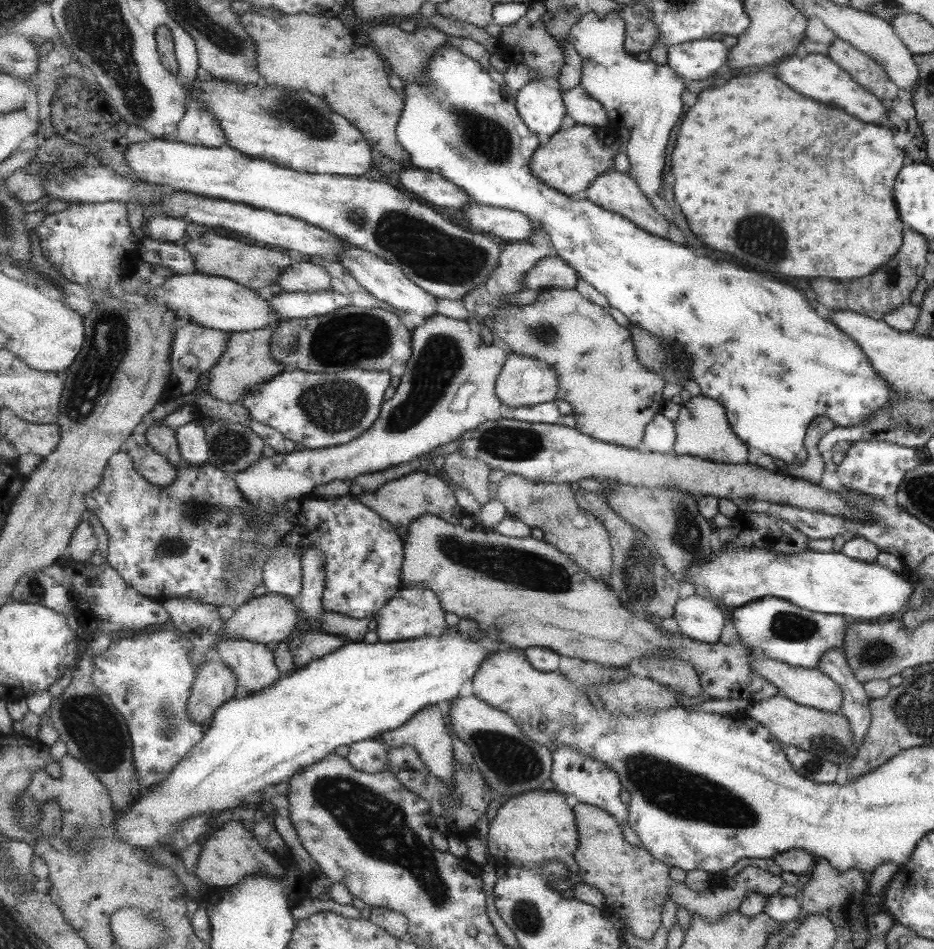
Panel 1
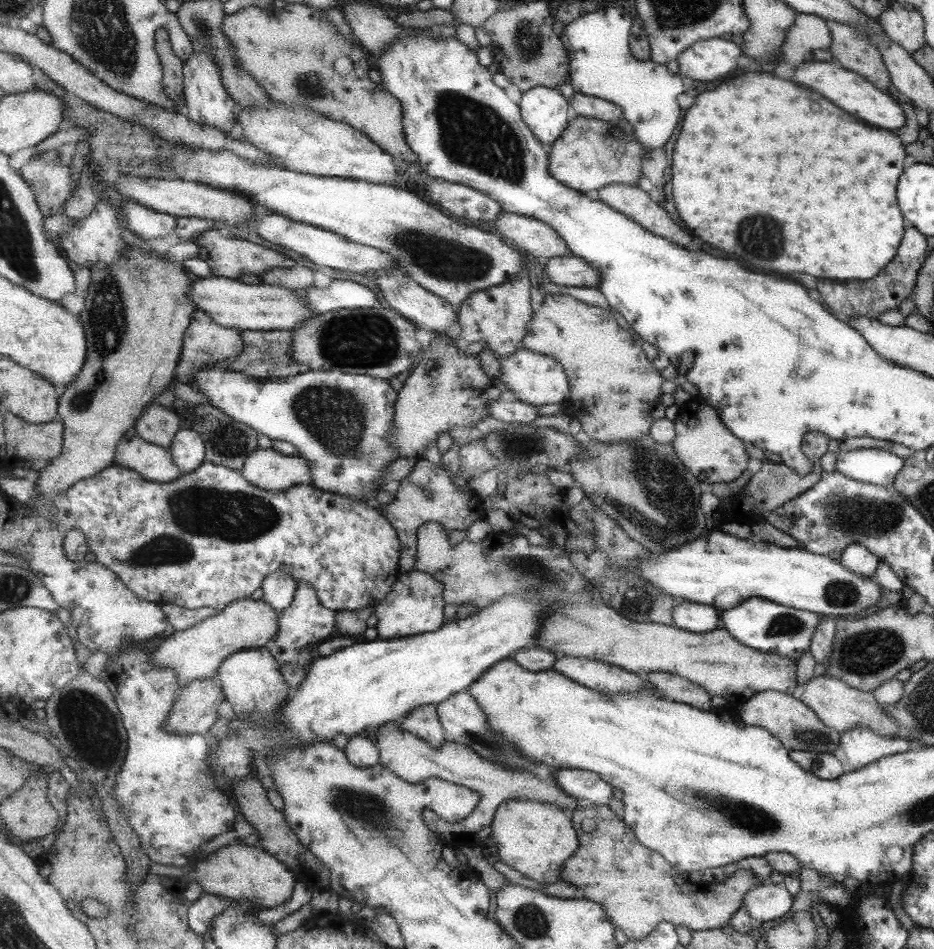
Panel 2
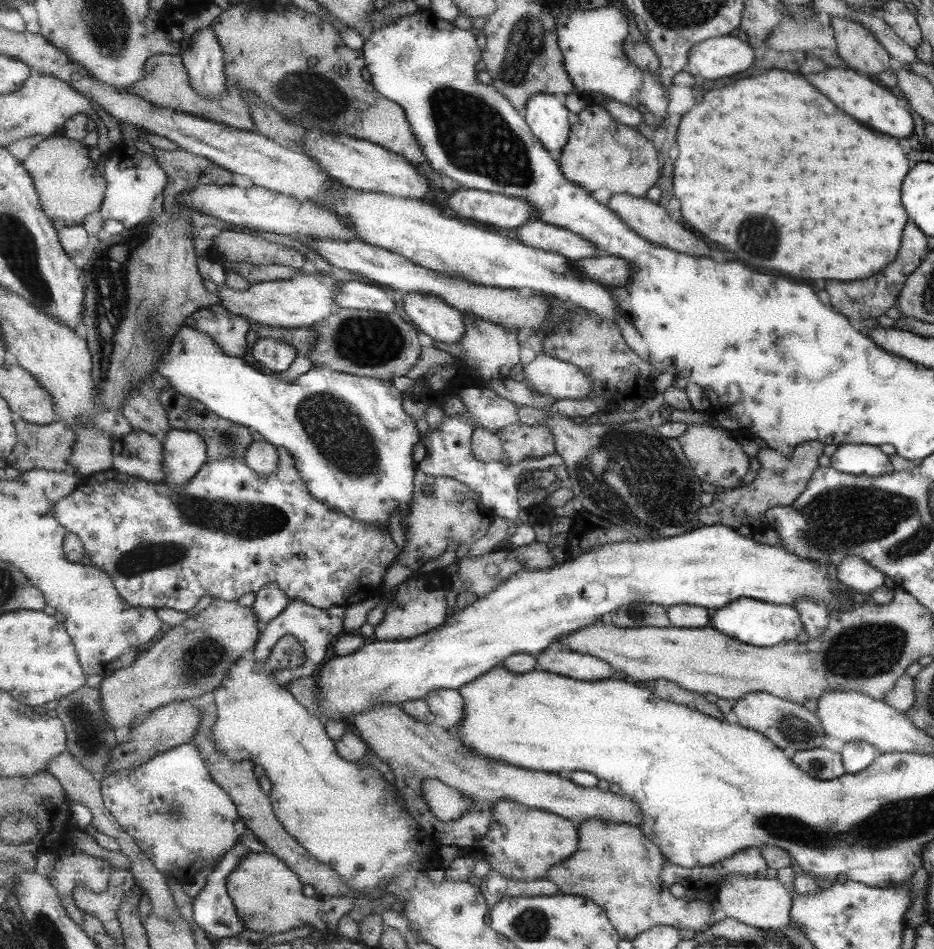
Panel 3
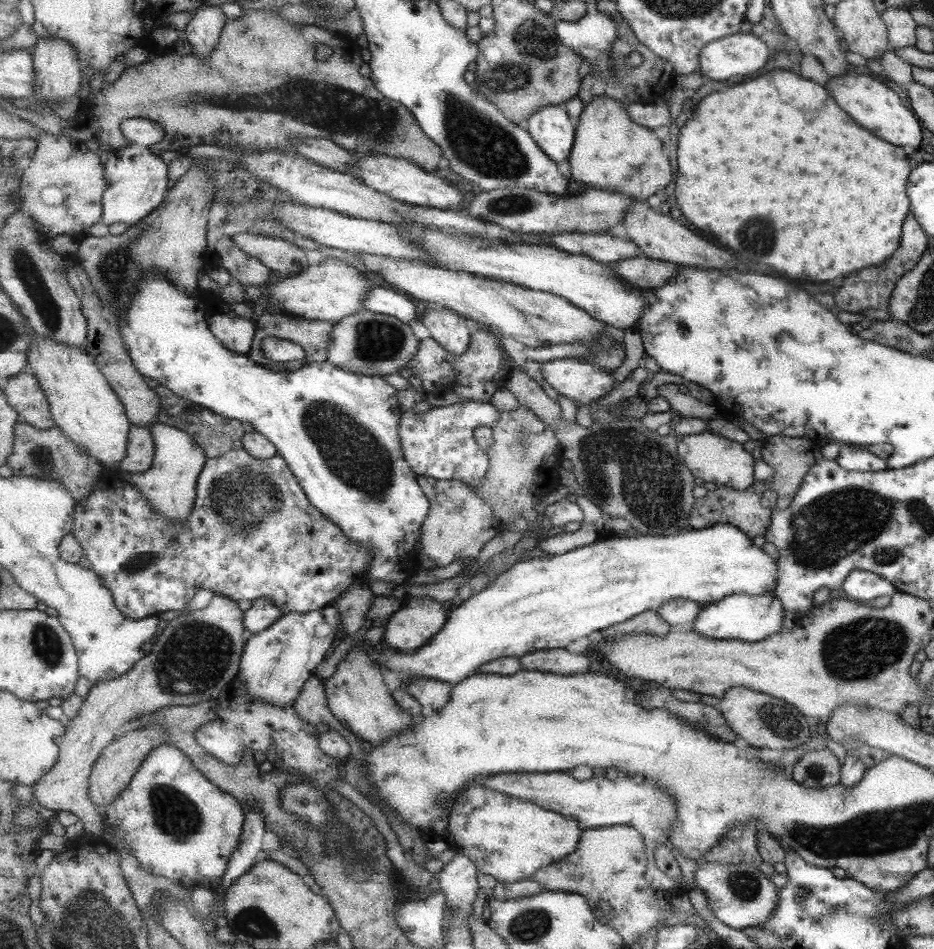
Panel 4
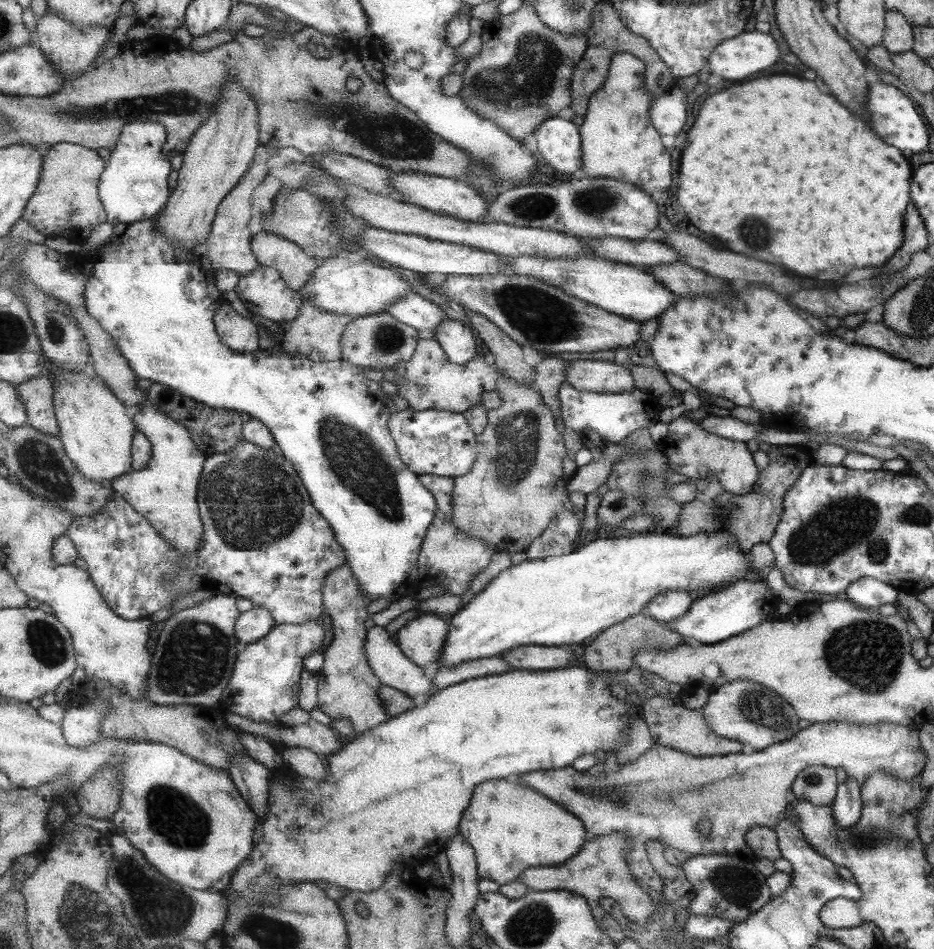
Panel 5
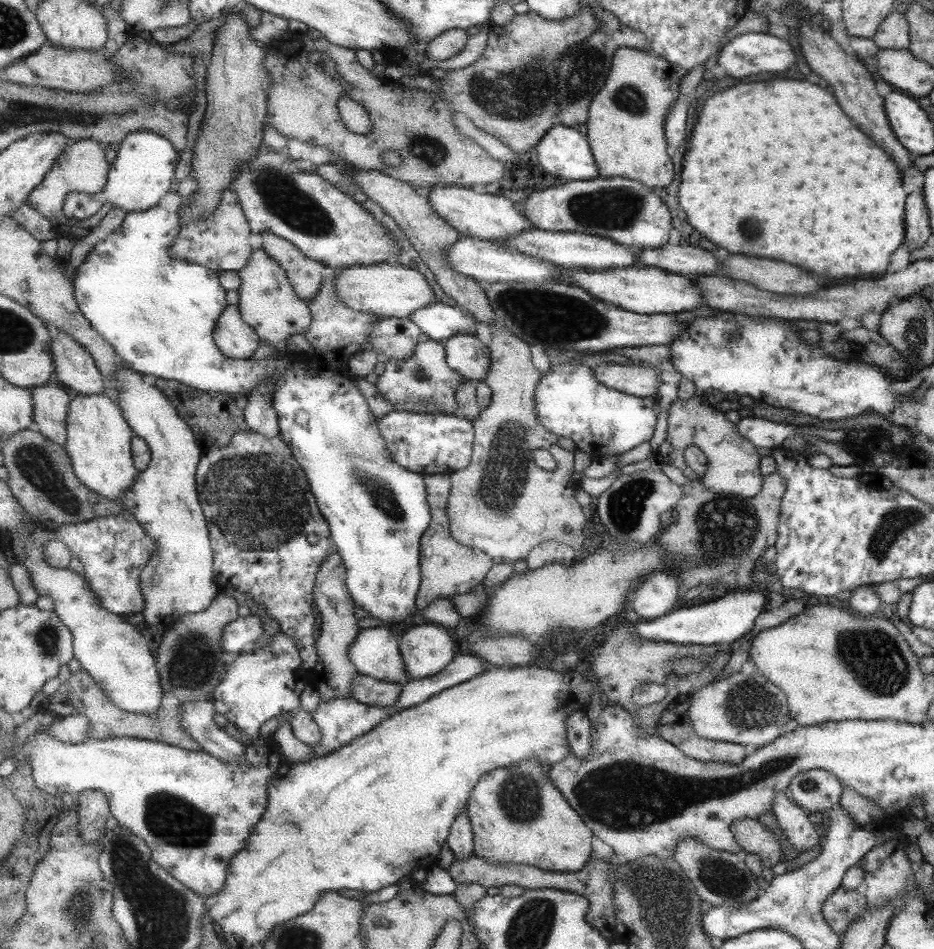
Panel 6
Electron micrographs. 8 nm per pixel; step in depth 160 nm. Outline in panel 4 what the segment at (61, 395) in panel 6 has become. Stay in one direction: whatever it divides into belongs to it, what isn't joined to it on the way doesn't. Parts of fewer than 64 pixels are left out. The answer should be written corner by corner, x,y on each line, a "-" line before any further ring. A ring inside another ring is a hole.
20,372
2,382
2,389
23,422
43,430
56,426
50,400
34,373

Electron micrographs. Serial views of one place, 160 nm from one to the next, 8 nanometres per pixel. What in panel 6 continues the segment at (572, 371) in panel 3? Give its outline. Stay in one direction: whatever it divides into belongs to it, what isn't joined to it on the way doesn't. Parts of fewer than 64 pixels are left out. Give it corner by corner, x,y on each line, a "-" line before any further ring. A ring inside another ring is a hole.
638,362
632,366
607,363
594,367
594,375
609,389
630,393
631,396
657,396
659,373
645,363

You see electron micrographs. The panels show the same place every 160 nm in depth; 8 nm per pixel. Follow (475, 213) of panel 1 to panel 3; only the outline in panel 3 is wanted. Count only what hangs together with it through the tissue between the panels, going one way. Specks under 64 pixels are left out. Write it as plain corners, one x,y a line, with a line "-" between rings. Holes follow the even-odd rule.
535,220
523,224
517,230
517,238
531,248
541,248
547,252
557,252
571,261
600,256
598,248
586,238
565,228

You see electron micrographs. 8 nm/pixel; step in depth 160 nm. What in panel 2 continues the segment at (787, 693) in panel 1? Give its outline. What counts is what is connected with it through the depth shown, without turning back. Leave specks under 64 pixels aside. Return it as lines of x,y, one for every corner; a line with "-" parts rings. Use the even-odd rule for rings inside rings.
814,675
800,686
797,685
796,697
809,706
824,725
837,732
847,731
859,725
877,731
882,737
895,737
894,732
898,731
898,724
895,724
894,720
886,715
886,710
879,706
873,694
851,688
842,680
825,675

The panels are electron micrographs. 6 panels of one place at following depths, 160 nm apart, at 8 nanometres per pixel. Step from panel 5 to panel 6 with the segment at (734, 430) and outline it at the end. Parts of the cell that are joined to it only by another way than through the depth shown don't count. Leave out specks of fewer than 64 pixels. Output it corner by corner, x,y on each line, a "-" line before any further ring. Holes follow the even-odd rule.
757,415
741,417
734,423
734,427
751,444
771,450
781,447
781,442
793,435
796,430
796,427
787,423
776,423

